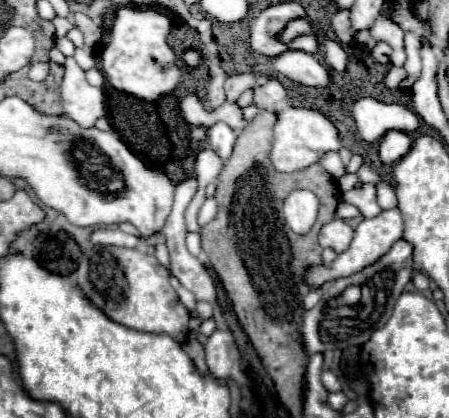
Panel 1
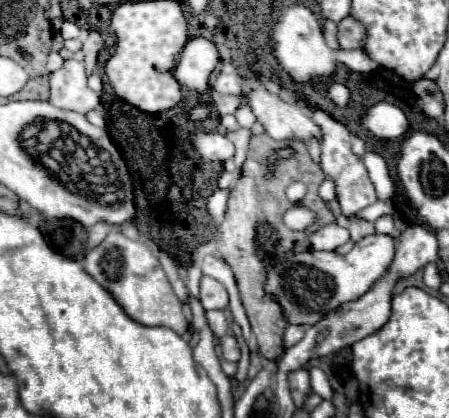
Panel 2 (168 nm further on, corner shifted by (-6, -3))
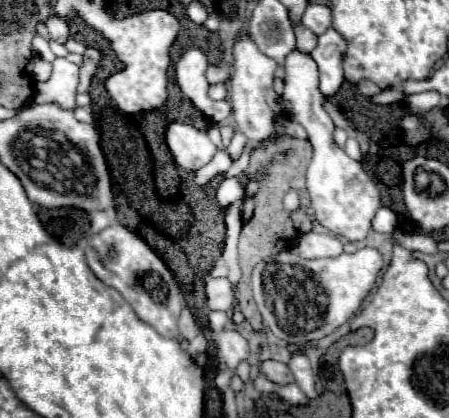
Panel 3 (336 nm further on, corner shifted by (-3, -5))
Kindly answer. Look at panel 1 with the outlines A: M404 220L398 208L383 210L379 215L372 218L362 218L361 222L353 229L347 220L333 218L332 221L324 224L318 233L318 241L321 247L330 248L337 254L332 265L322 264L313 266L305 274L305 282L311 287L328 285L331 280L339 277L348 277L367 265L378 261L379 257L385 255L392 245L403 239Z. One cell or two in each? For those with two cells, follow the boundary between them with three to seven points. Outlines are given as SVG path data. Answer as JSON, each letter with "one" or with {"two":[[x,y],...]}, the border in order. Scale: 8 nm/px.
{"A":{"two":[[354,229],[349,245],[337,254]]}}

